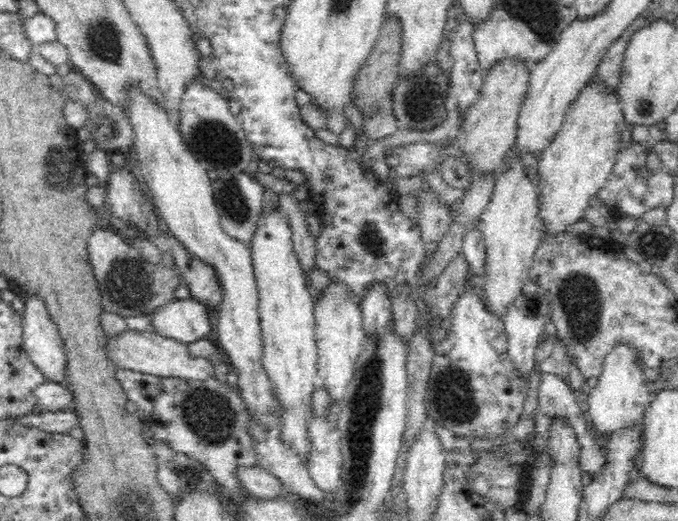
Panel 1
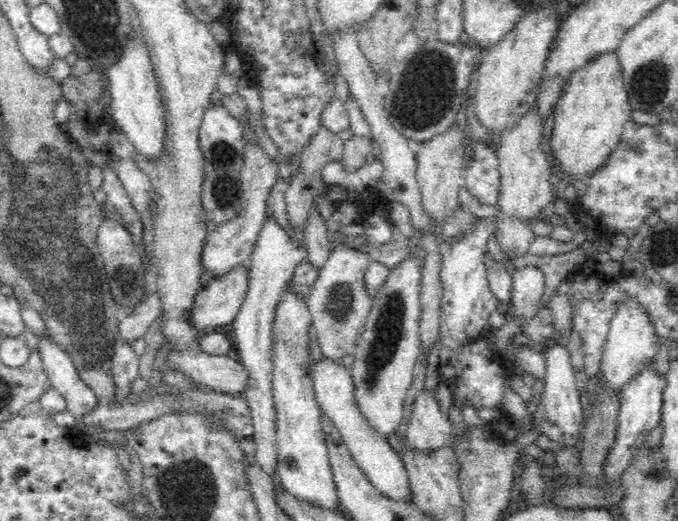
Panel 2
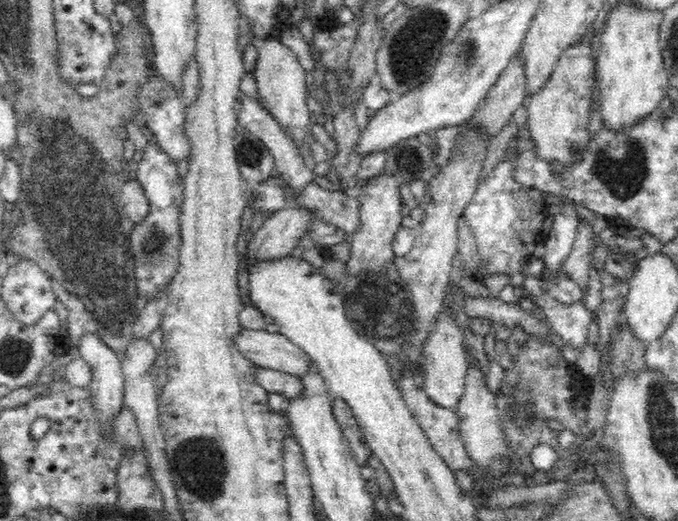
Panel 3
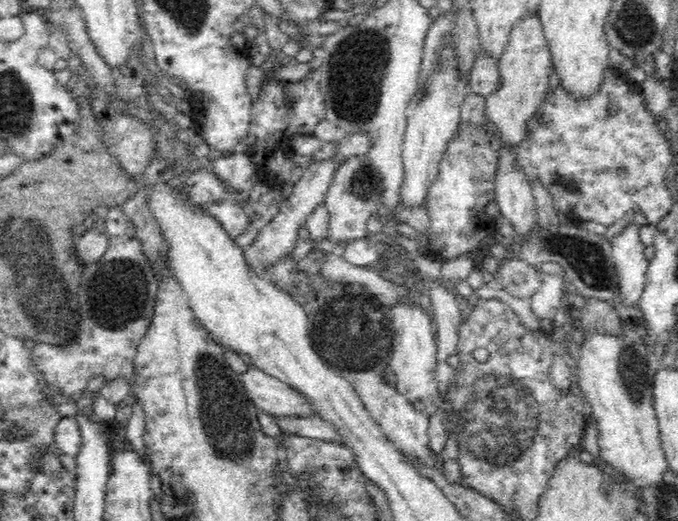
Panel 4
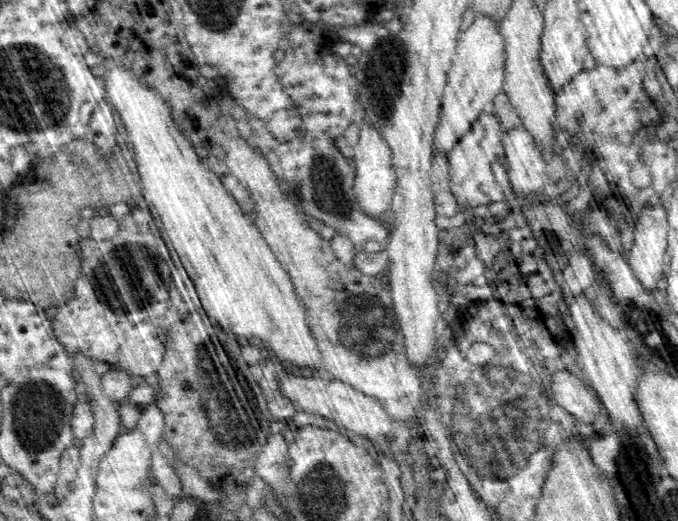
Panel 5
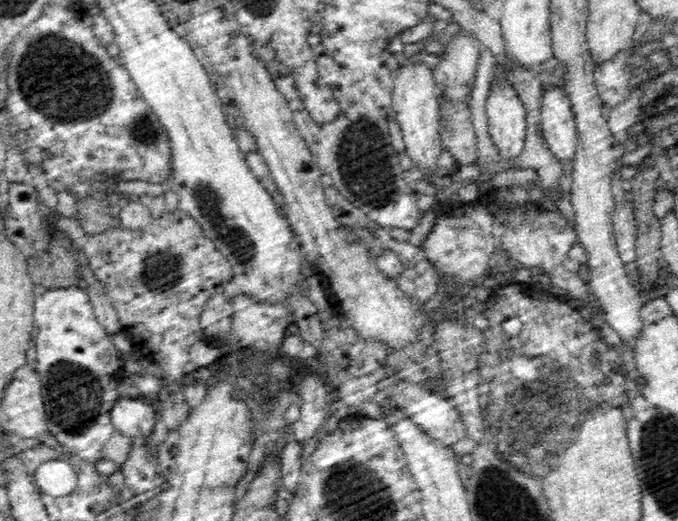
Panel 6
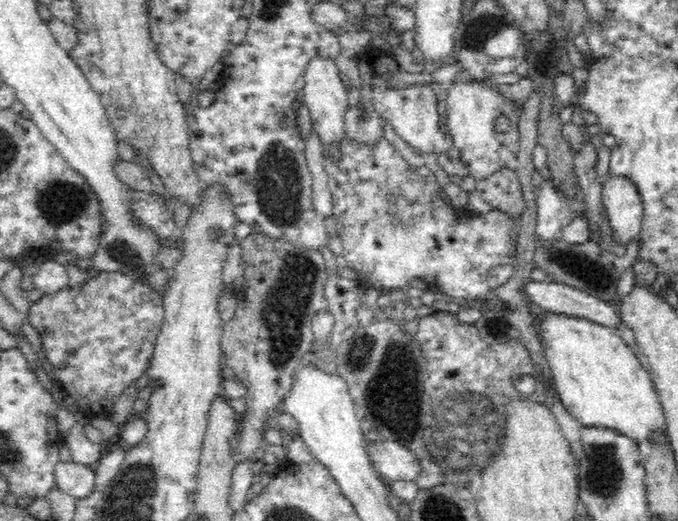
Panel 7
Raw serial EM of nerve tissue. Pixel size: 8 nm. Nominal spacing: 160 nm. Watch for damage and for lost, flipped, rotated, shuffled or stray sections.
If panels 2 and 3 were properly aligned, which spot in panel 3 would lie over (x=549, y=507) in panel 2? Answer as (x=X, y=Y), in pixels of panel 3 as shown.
(x=564, y=491)

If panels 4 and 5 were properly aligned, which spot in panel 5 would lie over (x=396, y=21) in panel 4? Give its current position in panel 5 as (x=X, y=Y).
(x=426, y=22)

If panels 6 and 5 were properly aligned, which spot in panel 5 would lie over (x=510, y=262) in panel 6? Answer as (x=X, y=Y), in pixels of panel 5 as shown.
(x=475, y=270)

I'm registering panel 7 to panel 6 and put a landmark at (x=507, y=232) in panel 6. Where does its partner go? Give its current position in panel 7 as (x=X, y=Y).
(x=428, y=263)

